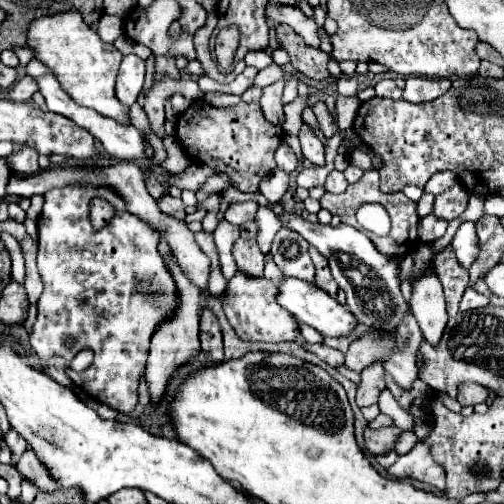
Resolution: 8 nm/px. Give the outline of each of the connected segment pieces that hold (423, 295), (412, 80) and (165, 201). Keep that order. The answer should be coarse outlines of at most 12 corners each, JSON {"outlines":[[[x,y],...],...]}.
{"outlines":[[[430,269],[414,281],[410,307],[436,347],[448,323],[442,285]],[[408,77],[402,99],[434,101],[450,89],[450,81]],[[166,195],[158,207],[166,215],[184,219],[182,199]]]}

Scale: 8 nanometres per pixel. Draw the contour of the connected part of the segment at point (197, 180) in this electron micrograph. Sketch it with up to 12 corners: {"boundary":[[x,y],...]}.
{"boundary":[[190,165],[180,175],[168,175],[168,187],[196,191],[206,177],[210,167]]}

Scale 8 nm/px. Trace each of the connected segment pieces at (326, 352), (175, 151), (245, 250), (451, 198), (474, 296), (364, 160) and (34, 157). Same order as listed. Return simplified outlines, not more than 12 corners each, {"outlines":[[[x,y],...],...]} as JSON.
{"outlines":[[[310,345],[302,347],[324,363],[344,365],[344,353],[326,345]],[[174,137],[162,139],[168,159],[168,173],[182,173],[190,165],[184,149]],[[236,241],[234,259],[248,277],[262,277],[264,255],[256,241]],[[456,183],[435,196],[434,215],[456,219],[469,194]],[[466,289],[460,311],[490,305],[490,297]],[[360,149],[350,153],[350,165],[372,169],[370,157]],[[22,147],[8,155],[16,173],[38,173],[38,153]]]}

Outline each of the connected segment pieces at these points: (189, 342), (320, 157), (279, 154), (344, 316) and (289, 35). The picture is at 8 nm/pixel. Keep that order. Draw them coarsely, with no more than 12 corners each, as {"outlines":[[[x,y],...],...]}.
{"outlines":[[[180,267],[178,313],[150,341],[146,381],[160,403],[178,367],[200,353],[200,291]],[[302,123],[302,155],[324,165],[324,143],[312,127]],[[284,143],[276,149],[282,171],[294,173],[300,165],[294,151]],[[284,279],[278,303],[324,337],[350,335],[356,317],[326,291]],[[276,27],[292,67],[314,81],[328,73],[328,53],[310,47],[294,29]]]}

